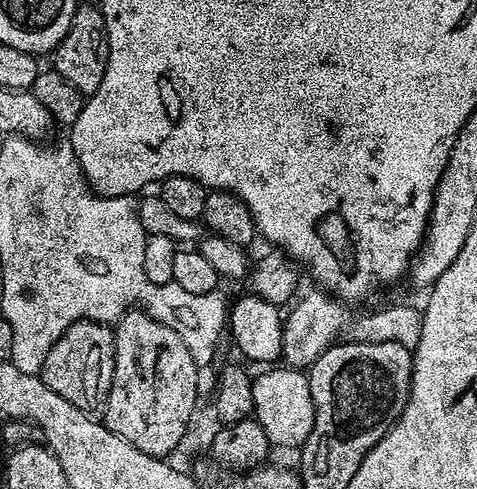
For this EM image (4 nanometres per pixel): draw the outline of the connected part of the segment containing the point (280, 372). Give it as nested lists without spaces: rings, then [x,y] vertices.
[[[278,365],[266,369],[262,376],[257,376],[252,385],[254,402],[253,418],[264,429],[268,441],[275,447],[301,448],[308,433],[312,433],[314,424],[314,406],[310,392],[310,380],[301,370],[289,365]]]

